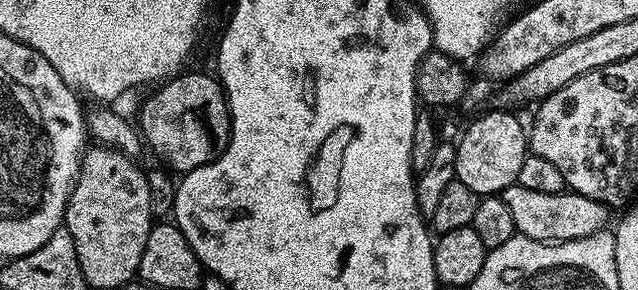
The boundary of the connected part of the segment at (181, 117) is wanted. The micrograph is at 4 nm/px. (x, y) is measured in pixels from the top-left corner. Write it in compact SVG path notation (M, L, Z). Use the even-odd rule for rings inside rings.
M189 71L165 80L157 88L159 91L143 105L136 120L145 146L163 155L167 165L177 173L203 167L215 158L216 152L224 150L230 139L230 115L217 78L213 74Z

